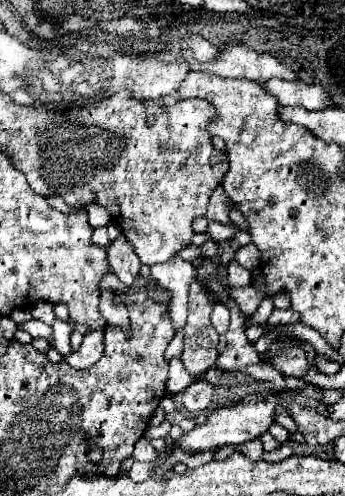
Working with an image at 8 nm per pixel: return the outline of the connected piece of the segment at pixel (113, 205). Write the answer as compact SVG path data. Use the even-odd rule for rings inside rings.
M119 91L99 103L87 103L79 109L67 109L67 119L75 119L75 123L87 123L87 127L103 127L103 131L115 131L115 135L123 139L123 155L119 155L115 163L111 163L111 159L95 159L95 155L87 155L83 159L59 159L65 161L65 203L75 209L89 203L103 205L111 213L111 217L119 221L123 235L133 245L141 263L153 265L169 261L181 249L191 245L191 237L195 235L191 227L193 219L205 215L213 189L229 171L227 159L213 159L213 145L207 133L207 123L213 117L215 109L203 99L179 101L173 107L143 105L141 101L131 99L125 91Z

